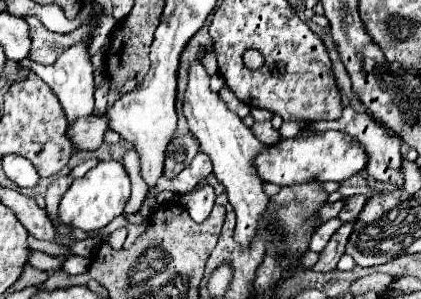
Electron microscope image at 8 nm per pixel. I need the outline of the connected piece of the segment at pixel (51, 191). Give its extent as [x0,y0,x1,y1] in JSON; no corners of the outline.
[46,175,72,215]

